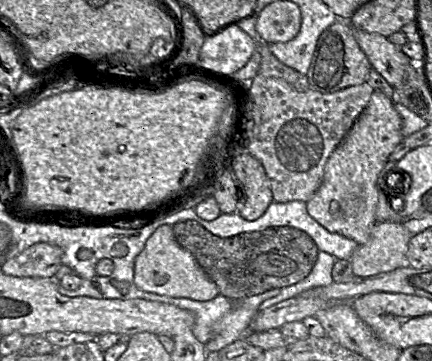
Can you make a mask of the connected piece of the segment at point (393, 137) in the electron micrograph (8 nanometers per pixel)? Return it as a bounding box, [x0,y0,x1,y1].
[307,90,404,244]

